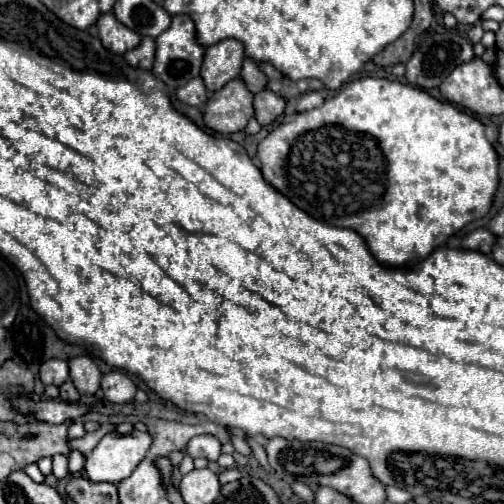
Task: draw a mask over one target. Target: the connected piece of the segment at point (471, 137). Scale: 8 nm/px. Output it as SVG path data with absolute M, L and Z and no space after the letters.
M364 77L364 79L350 81L340 90L307 91L291 99L287 102L285 112L279 121L276 129L258 145L258 157L262 163L260 171L262 171L264 179L272 187L276 187L282 195L286 195L296 207L306 211L310 217L324 221L328 225L334 225L334 227L346 227L346 229L354 229L356 233L360 233L366 239L372 255L382 265L398 267L398 265L404 265L408 261L424 261L424 257L428 257L428 253L432 253L432 249L442 247L450 235L458 233L470 221L484 217L494 203L494 195L496 195L498 185L500 185L498 153L494 151L492 143L486 139L484 125L468 111L464 111L448 101L438 101L420 87L404 85L404 83L392 81L392 79Z

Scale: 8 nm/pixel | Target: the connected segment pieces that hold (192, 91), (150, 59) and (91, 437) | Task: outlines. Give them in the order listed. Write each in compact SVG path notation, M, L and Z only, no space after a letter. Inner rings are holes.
M194 77L188 85L180 87L176 97L182 101L182 103L188 103L188 105L194 105L194 107L202 107L206 105L206 85L202 81L202 77Z
M142 37L140 45L136 49L130 49L124 57L134 67L150 69L154 63L154 53L156 53L156 41L152 37Z
M102 425L98 431L94 431L94 433L86 433L84 437L78 437L78 439L68 439L68 447L70 449L80 449L82 453L90 453L96 445L98 445L98 441L100 441L100 437L104 437L108 431L114 431L114 425Z

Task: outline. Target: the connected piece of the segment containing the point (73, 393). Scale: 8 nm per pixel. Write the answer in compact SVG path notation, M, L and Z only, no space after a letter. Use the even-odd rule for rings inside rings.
M70 379L64 385L60 385L60 399L68 401L68 403L76 403L80 399L80 393L76 391L76 387L72 385Z

